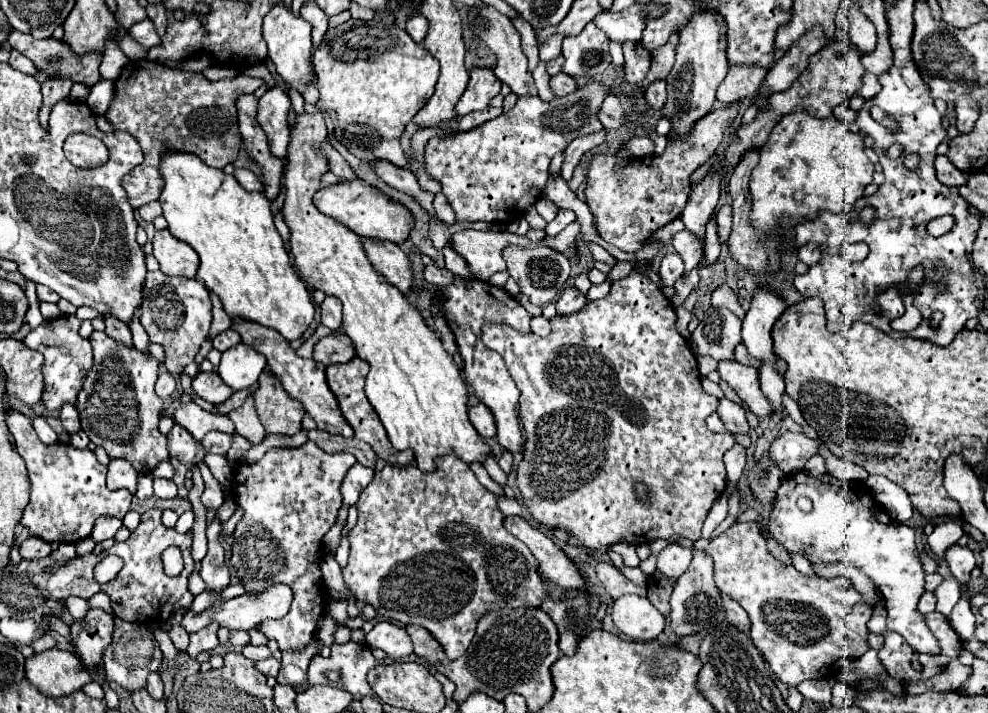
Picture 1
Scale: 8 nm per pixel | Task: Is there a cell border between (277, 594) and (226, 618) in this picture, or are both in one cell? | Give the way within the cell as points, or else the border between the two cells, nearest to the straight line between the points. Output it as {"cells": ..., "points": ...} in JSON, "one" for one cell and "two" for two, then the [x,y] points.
{"cells":"one","points":[[250,610]]}

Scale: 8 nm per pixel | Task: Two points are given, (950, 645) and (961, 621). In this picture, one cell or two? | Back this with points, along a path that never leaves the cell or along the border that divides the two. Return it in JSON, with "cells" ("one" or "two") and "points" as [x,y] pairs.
{"cells":"two","points":[[948,618],[948,621],[950,622],[952,629],[954,629],[954,631],[958,634],[958,637],[961,637],[961,640],[964,641]]}

